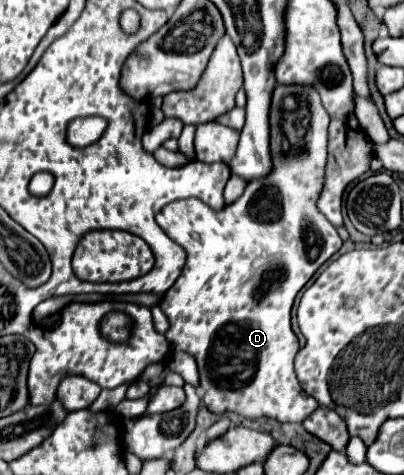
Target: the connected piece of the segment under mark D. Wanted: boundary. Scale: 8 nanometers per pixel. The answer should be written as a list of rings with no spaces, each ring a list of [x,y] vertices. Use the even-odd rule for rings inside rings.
[[[277,84],[269,112],[273,172],[261,180],[247,182],[241,198],[217,212],[201,200],[177,200],[167,204],[155,216],[161,230],[187,252],[187,264],[181,276],[161,300],[161,310],[171,324],[165,336],[173,352],[183,350],[195,356],[201,374],[203,404],[215,414],[233,410],[245,418],[269,416],[279,422],[303,422],[315,408],[319,408],[317,400],[303,392],[295,376],[293,360],[299,352],[299,340],[293,334],[289,320],[297,292],[343,244],[337,228],[317,212],[317,196],[321,194],[325,178],[327,128],[329,114],[317,96],[317,90],[301,84]],[[297,134],[305,136],[305,152],[301,154],[291,152],[291,142],[295,142]]]

